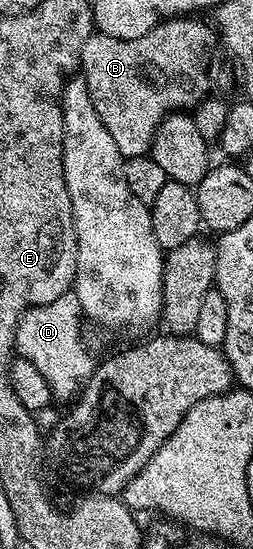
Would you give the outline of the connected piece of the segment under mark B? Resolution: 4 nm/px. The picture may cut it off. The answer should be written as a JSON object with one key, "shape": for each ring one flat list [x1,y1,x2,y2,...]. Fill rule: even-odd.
{"shape":[[174,17,166,19,163,23,158,23,143,37,135,37,134,39,120,39,119,37,107,37,100,33,90,35,88,41,83,45,83,53,81,54,80,74,87,81,87,89,91,93,91,101,95,101,95,113,99,113,99,121,103,121,103,125,107,125,107,133,111,133,115,145,119,149,119,153,124,155,126,159,135,157,136,155,146,154,153,145,153,132,157,130,162,119,167,113,181,113,186,109,192,109,198,103,210,98,220,87,225,87,229,83,229,79,225,76,225,71,221,68,219,60,213,56,213,46,218,46,219,36,212,26,209,27,205,23,200,23,197,17]]}

